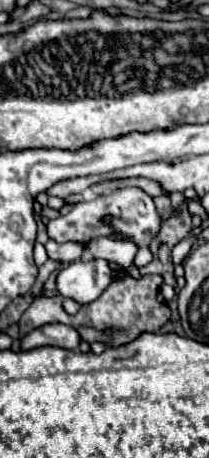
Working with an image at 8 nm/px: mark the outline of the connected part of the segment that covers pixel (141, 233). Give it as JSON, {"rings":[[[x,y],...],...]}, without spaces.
{"rings":[[[123,187],[123,189],[115,189],[115,191],[107,191],[101,197],[93,199],[93,201],[85,201],[85,203],[77,203],[73,209],[69,209],[67,213],[63,213],[61,217],[49,221],[47,225],[47,233],[53,241],[57,243],[89,243],[97,237],[109,237],[109,239],[125,239],[131,241],[139,247],[137,255],[135,255],[135,265],[147,265],[151,261],[151,253],[149,253],[149,243],[151,239],[157,235],[159,231],[159,223],[161,217],[153,205],[153,199],[137,189],[137,187]]]}

